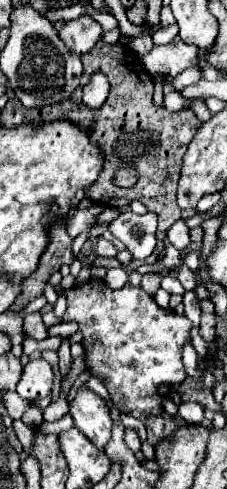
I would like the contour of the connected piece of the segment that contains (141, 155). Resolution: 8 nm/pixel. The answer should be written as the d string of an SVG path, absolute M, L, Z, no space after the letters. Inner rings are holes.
M100 38L96 42L96 48L92 48L92 52L86 52L82 56L82 64L86 70L84 76L88 76L90 70L100 70L110 80L110 96L102 104L102 108L96 112L90 110L88 118L78 114L80 124L92 126L94 130L92 140L100 144L106 156L100 178L88 190L90 200L108 208L122 208L122 206L128 206L132 200L140 200L150 212L158 214L156 238L164 240L168 228L174 222L178 222L182 214L176 204L180 164L182 164L184 152L188 150L188 144L192 142L192 136L198 132L202 122L196 118L192 108L172 114L166 108L158 108L152 102L154 80L150 74L144 72L140 58L126 44L120 44L120 42L106 44ZM124 166L136 166L136 170L140 172L140 180L132 188L120 188L112 182L116 170Z

